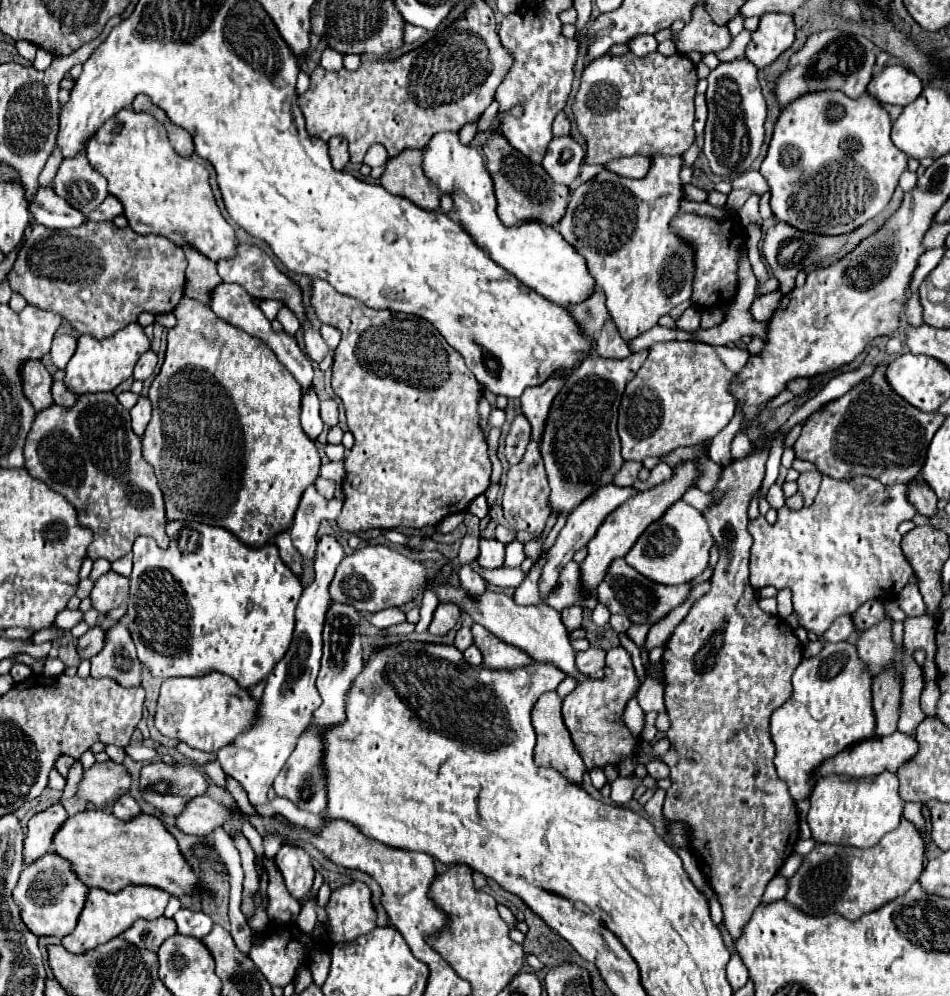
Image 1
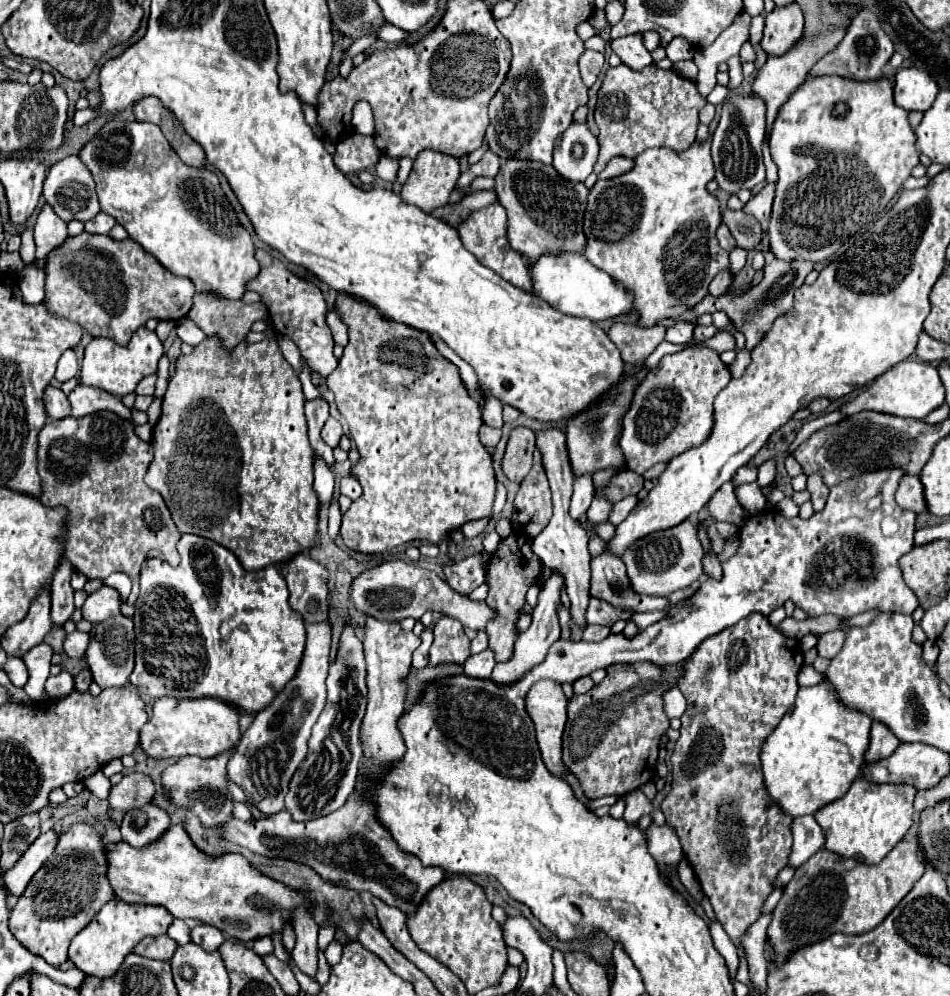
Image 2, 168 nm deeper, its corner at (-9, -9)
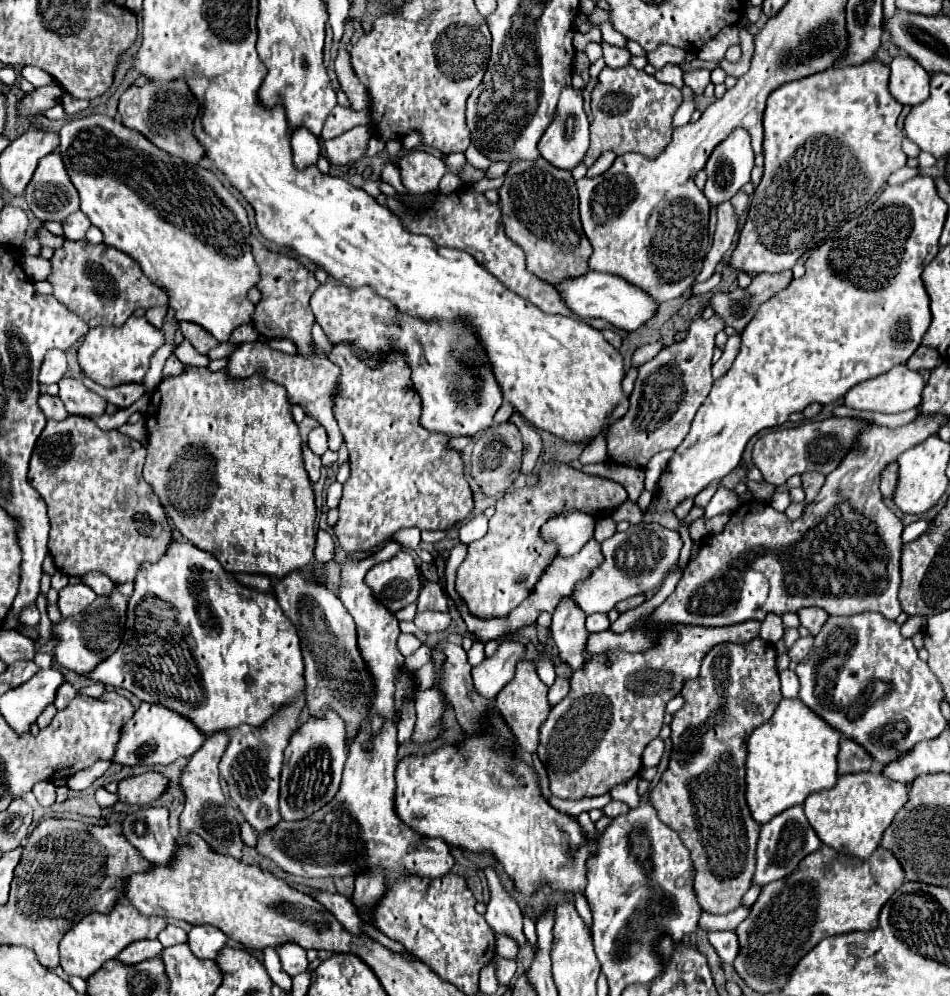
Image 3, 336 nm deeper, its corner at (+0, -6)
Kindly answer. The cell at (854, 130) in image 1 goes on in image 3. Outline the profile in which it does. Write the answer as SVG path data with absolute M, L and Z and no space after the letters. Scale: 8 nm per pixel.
M875 58L857 66L829 68L775 90L763 116L765 172L751 196L737 246L727 258L729 268L751 276L789 270L807 250L823 244L841 224L865 210L887 178L907 162L901 150L903 132L895 126L901 108L889 92L889 66Z

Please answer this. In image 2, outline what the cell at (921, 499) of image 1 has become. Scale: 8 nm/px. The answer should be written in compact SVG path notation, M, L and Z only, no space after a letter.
M902 477L900 487L896 491L896 501L906 511L928 513L928 505L926 505L926 497L924 497L924 485L922 485L920 477Z

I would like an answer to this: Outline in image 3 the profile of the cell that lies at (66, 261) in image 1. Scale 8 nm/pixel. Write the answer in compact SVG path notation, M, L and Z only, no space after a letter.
M67 242L55 250L51 258L53 274L47 278L53 286L53 296L67 306L71 312L81 316L91 328L93 326L121 326L135 308L167 306L167 294L155 286L141 270L139 264L127 254L89 242Z

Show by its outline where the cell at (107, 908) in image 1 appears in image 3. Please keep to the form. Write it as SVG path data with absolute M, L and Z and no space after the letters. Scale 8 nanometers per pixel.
M121 900L113 912L109 914L89 914L89 918L83 918L83 922L75 924L59 944L59 956L61 956L61 968L69 976L79 976L87 980L91 974L95 974L107 960L113 960L123 948L127 948L131 942L137 940L155 940L157 934L167 926L165 918L157 916L145 916L141 914L131 902Z

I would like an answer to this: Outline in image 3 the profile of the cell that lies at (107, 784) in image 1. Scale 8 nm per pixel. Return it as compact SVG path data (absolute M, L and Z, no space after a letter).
M145 772L139 776L125 778L119 782L119 800L137 806L153 804L165 790L169 788L169 780L159 772Z

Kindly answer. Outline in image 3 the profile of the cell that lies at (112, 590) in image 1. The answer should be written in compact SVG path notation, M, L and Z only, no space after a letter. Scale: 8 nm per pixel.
M69 584L63 590L59 590L57 606L61 616L69 618L71 614L79 614L79 610L85 610L95 598L97 594L87 584Z

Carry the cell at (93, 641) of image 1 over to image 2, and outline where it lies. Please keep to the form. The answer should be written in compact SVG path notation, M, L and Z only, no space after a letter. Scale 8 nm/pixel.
M84 667L76 677L74 677L74 687L78 691L88 691L88 685L92 683L92 673L88 667Z

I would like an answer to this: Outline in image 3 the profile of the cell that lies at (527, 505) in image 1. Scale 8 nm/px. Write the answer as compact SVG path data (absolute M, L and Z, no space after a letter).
M513 412L513 416L509 420L519 428L521 436L523 436L523 466L521 466L521 472L529 474L533 470L533 466L537 464L537 458L539 458L539 452L541 452L541 436L523 416L519 416L519 412Z

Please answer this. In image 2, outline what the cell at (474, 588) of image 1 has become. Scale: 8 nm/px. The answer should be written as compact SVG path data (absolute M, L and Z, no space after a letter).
M476 553L474 557L468 557L460 563L450 563L444 565L444 573L446 573L446 581L452 589L460 587L460 593L470 593L474 591L478 585L484 583L484 569L480 567L480 553Z

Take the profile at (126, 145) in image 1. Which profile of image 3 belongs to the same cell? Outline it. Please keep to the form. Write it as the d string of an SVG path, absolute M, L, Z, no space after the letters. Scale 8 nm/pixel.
M105 114L69 120L61 126L59 136L63 164L79 190L79 210L103 232L105 246L129 254L139 262L143 274L169 294L169 308L175 310L177 322L199 324L219 342L227 342L237 326L251 322L255 306L247 300L247 292L259 282L259 266L251 254L247 212L213 172L159 150L139 132L127 130Z

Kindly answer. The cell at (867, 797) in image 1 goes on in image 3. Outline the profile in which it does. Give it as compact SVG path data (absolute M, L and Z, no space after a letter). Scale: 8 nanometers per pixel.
M877 770L839 776L831 790L819 790L805 798L805 816L823 844L841 854L867 860L879 846L883 830L891 824L897 810L907 802L907 786L885 778Z

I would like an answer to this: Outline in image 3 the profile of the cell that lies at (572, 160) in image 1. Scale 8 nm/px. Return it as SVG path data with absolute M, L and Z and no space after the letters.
M565 86L559 96L555 118L551 120L549 128L545 130L545 134L539 140L539 152L553 166L571 170L575 164L579 164L583 160L587 148L589 148L589 120L587 120L585 108L583 108L583 96L573 86Z

